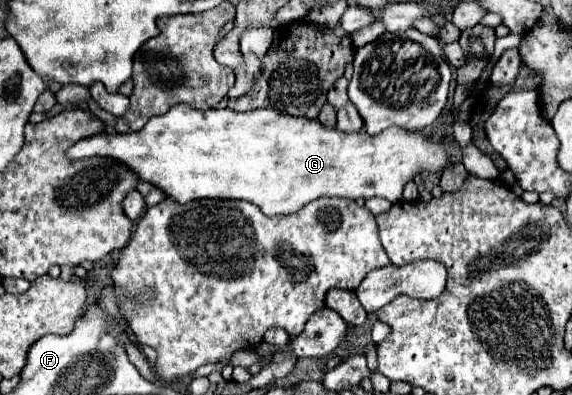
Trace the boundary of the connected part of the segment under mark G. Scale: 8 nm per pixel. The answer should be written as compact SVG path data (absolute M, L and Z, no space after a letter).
M175 104L167 114L161 114L161 116L153 116L141 130L137 132L129 132L129 134L111 134L111 136L105 136L105 132L101 134L95 134L95 136L89 136L89 138L83 138L79 144L73 144L69 150L67 150L67 158L71 160L81 160L81 158L89 158L89 156L103 156L103 158L113 158L121 164L125 164L131 172L135 172L139 176L139 180L143 182L149 182L153 184L155 188L159 188L167 198L179 202L179 204L185 204L185 202L191 202L191 200L203 200L203 198L221 198L221 200L247 200L255 206L261 208L263 214L267 216L275 216L275 214L295 214L297 210L301 210L305 204L309 204L311 200L315 198L321 198L321 196L341 196L341 198L351 198L351 200L357 200L357 198L373 198L373 196L379 196L379 198L387 198L389 202L401 202L401 192L403 192L403 186L413 180L417 174L421 172L441 172L445 170L451 160L445 152L445 144L439 140L435 142L433 138L427 138L423 132L407 132L403 128L387 128L375 136L369 136L365 134L365 130L359 130L359 132L353 132L353 134L345 134L345 132L337 132L335 128L323 128L319 120L309 120L309 118L295 118L295 116L283 116L275 110L253 110L253 112L233 112L229 108L225 110L205 110L205 112L199 112L187 104Z

